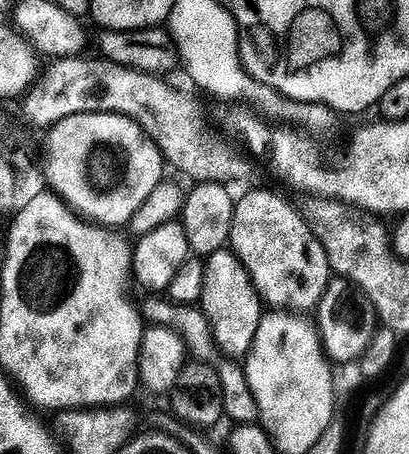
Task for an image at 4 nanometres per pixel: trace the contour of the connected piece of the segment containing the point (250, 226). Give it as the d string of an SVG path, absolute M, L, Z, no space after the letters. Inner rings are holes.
M253 189L250 195L236 200L235 221L233 222L233 238L231 250L240 260L240 264L249 272L249 278L256 288L256 294L273 309L294 309L306 313L316 308L325 295L331 280L328 254L323 245L313 235L305 221L304 215L296 206L292 207L285 199L272 195L269 189Z

